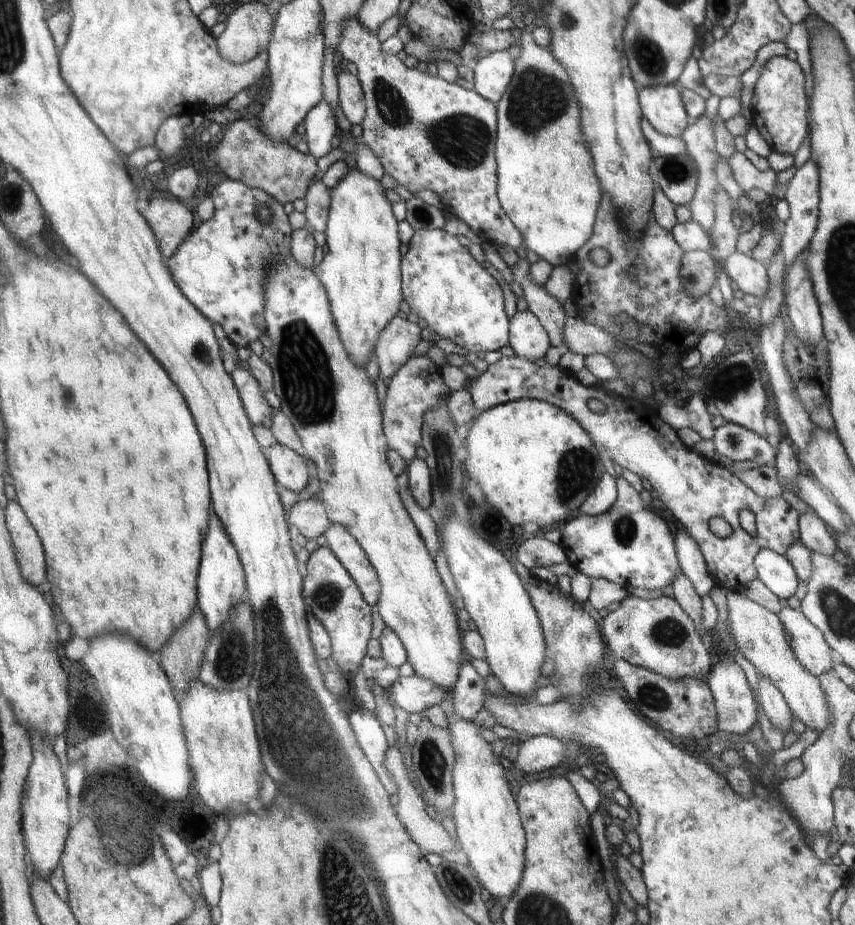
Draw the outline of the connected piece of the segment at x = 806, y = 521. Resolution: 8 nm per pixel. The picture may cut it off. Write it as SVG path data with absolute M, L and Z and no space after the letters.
M814 512L800 514L799 516L801 544L809 549L809 552L826 557L835 557L837 541L826 530L825 522Z

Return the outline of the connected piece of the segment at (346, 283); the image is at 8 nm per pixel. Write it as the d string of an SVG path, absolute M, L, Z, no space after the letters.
M352 168L330 191L328 227L325 231L328 254L319 266L313 268L321 284L327 290L331 311L342 336L343 343L355 363L365 364L368 355L375 348L381 331L394 319L400 310L402 290L400 290L400 240L398 222L394 218L392 206L386 198L386 190L381 182L366 176L359 168Z

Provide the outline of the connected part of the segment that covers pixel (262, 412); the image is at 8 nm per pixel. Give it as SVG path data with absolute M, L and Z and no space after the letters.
M237 367L233 372L233 378L234 385L237 386L241 400L245 402L246 413L254 427L271 429L274 423L274 414L278 415L280 410L274 408L274 404L266 402L264 393L267 391L261 388L257 378L244 368Z

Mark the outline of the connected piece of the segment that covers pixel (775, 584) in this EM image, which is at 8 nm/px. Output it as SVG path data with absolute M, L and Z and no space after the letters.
M761 548L755 557L758 579L778 598L795 596L800 582L793 564L780 552L772 548Z

